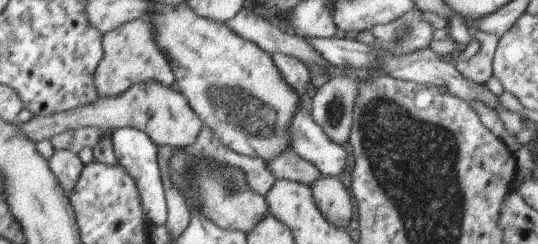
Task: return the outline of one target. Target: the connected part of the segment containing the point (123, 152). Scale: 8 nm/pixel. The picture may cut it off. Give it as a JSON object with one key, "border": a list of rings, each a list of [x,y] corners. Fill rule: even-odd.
{"border":[[[117,128],[111,130],[110,133],[114,141],[114,152],[118,163],[123,165],[137,182],[151,225],[164,225],[166,220],[166,201],[155,160],[156,145],[151,141],[151,137],[147,133],[137,128]]]}

